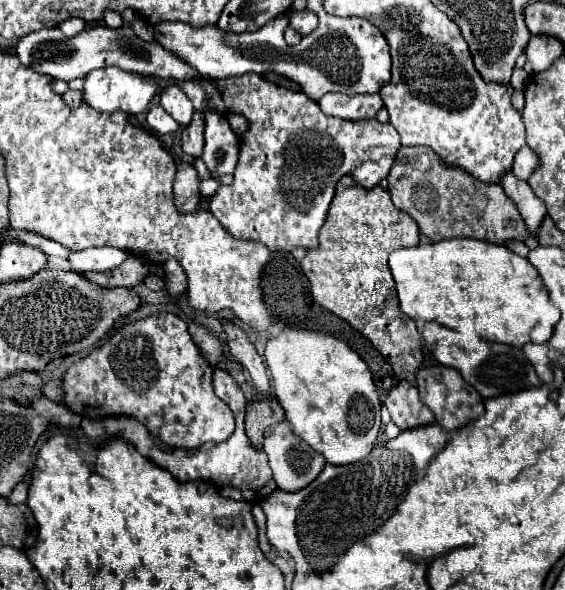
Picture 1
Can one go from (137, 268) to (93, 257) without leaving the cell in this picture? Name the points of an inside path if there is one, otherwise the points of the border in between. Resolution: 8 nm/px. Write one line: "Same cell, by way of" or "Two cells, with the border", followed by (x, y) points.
Two cells, with the border (83, 273), (113, 270), (122, 264), (126, 258), (129, 258), (129, 255)

